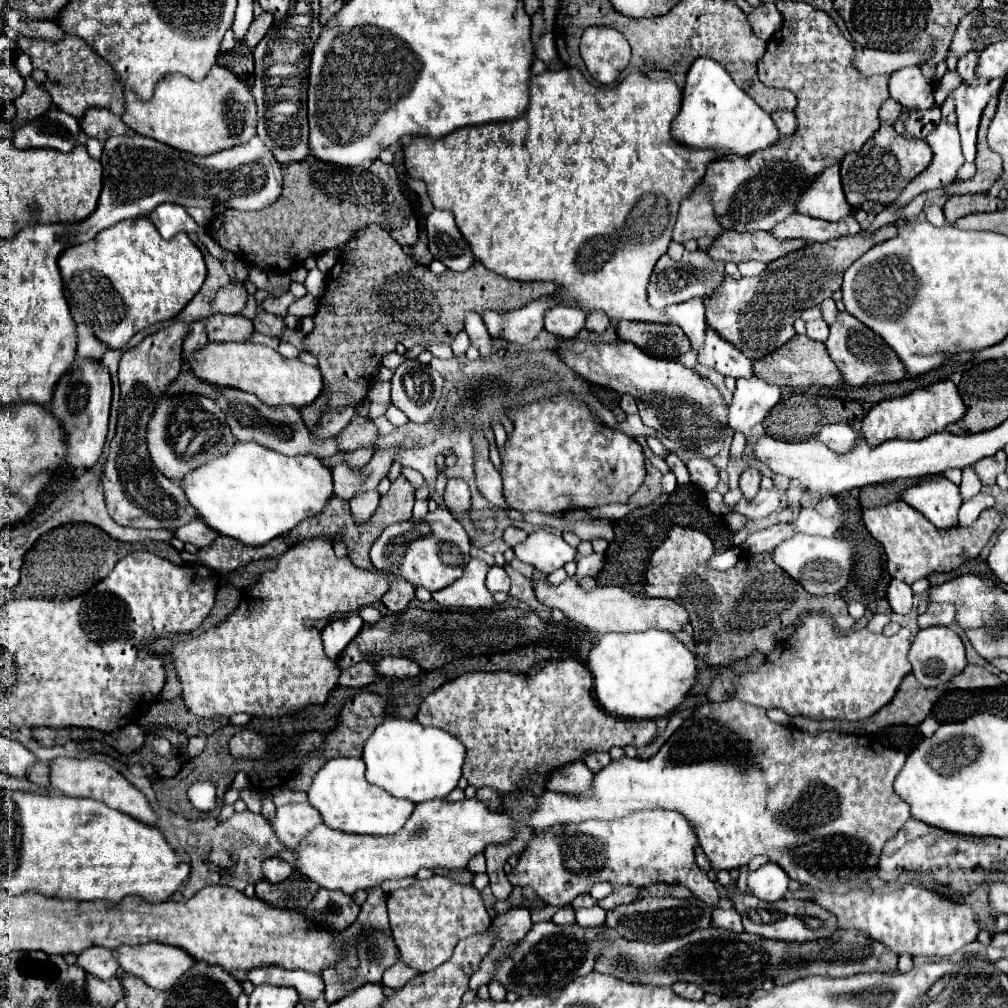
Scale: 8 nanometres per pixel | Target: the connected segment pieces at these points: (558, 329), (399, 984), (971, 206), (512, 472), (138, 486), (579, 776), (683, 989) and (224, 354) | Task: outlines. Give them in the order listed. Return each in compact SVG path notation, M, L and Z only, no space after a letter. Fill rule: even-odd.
M554 306L544 316L544 330L548 330L554 336L562 338L574 338L576 332L584 328L586 312L572 308L572 306Z
M398 960L394 966L388 968L382 978L382 983L394 990L404 988L404 984L408 984L408 980L412 980L412 976L416 976L418 972L410 966L406 966L402 960Z
M964 194L964 196L950 196L944 204L944 216L948 222L958 220L960 216L968 216L974 212L996 212L1004 210L1004 200L992 198L988 194Z
M560 390L554 398L534 400L516 410L508 410L508 418L514 422L514 430L508 436L504 450L500 454L502 466L500 474L504 478L504 498L506 504L520 512L544 512L544 514L564 514L568 510L590 510L612 502L628 502L628 498L640 488L646 476L642 446L620 430L608 428L596 412L588 410L586 404L568 390Z
M174 322L146 336L138 346L126 350L120 360L120 410L116 436L110 442L108 460L102 468L102 486L106 496L108 514L120 526L130 528L166 528L176 530L196 518L198 512L188 504L188 498L178 480L168 480L150 460L146 448L146 426L156 410L158 400L166 394L170 382L182 368L182 342L188 334L186 322ZM156 492L156 494L150 494ZM168 492L168 494L160 494Z
M572 762L562 768L556 768L548 778L548 790L562 794L584 794L590 790L592 772L584 762Z
M676 982L676 984L672 986L672 990L676 992L676 996L688 998L688 1000L702 1000L702 998L704 998L704 990L702 990L700 986L694 986L694 984Z
M208 342L188 356L188 368L196 378L208 384L250 392L270 406L288 404L302 408L314 402L322 390L322 376L316 366L302 364L298 358L288 360L276 350L254 342Z

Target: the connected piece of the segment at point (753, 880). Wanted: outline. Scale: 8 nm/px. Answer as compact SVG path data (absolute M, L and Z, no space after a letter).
M772 862L748 874L748 890L756 898L768 900L768 902L776 902L784 898L788 890L788 882L790 882L788 874L778 864L772 864Z

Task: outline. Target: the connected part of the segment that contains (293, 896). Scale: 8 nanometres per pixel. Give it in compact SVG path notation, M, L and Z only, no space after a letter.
M294 872L288 880L280 884L272 884L268 880L260 880L256 884L256 896L264 902L270 902L272 906L288 908L288 910L302 910L310 900L316 896L320 886L302 874Z

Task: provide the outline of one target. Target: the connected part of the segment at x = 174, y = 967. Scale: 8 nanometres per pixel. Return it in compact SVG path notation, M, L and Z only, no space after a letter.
M150 942L140 946L120 946L116 950L118 964L124 972L138 976L156 990L170 988L196 960L182 948Z

